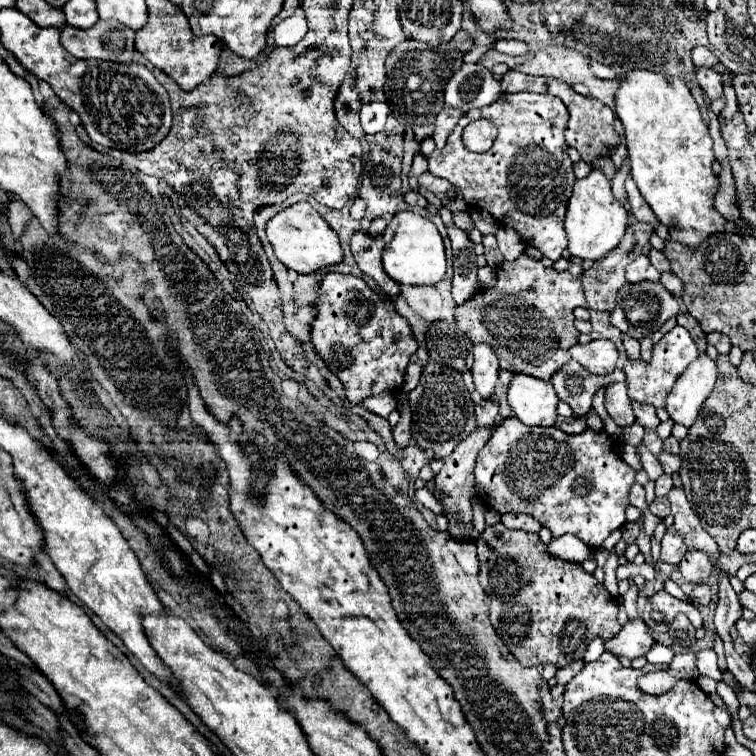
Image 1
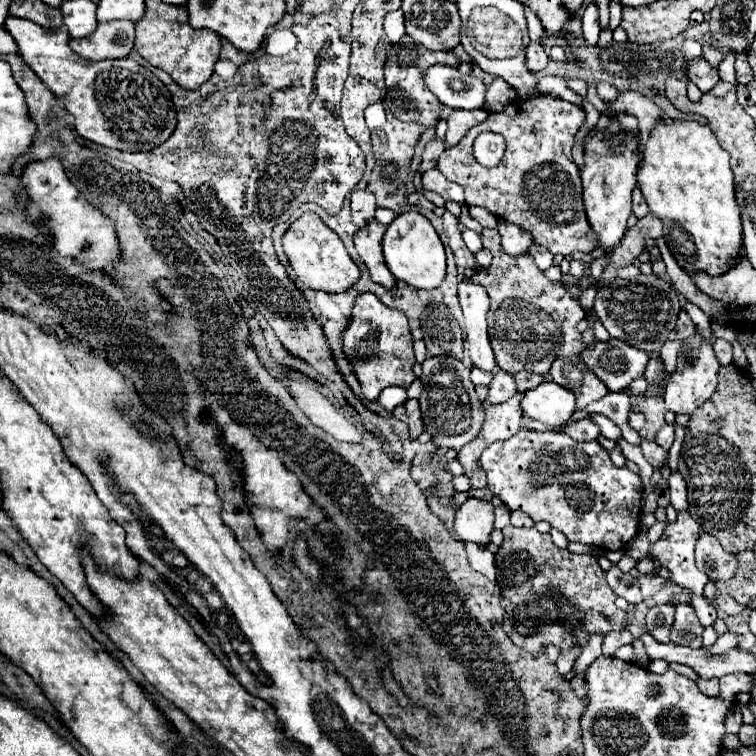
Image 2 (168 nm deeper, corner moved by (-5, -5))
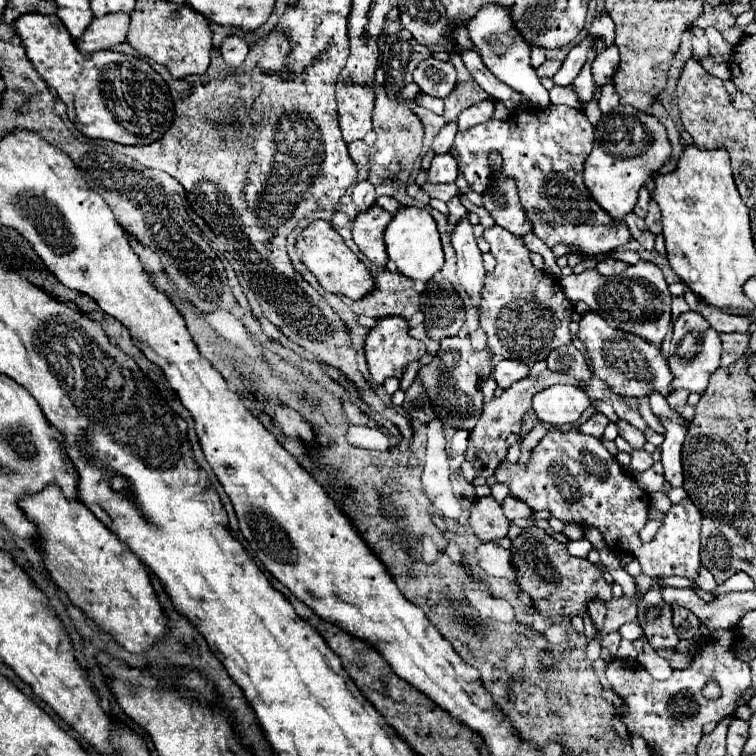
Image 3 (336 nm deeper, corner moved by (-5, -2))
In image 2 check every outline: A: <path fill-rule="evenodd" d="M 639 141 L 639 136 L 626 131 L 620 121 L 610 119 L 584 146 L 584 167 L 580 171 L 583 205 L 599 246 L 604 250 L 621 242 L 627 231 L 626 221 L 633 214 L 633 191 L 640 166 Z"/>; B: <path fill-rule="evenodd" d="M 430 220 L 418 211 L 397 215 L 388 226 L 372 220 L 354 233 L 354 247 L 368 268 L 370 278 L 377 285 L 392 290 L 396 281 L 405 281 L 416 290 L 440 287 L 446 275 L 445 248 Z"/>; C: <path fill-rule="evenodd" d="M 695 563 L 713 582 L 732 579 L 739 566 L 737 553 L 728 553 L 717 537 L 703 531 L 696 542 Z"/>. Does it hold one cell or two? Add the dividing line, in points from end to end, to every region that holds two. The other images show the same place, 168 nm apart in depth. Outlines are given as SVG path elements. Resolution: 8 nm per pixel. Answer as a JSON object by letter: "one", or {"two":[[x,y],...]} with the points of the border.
{"A":"one","B":{"two":[[387,226],[382,238],[383,259],[389,272],[397,279]]},"C":"one"}

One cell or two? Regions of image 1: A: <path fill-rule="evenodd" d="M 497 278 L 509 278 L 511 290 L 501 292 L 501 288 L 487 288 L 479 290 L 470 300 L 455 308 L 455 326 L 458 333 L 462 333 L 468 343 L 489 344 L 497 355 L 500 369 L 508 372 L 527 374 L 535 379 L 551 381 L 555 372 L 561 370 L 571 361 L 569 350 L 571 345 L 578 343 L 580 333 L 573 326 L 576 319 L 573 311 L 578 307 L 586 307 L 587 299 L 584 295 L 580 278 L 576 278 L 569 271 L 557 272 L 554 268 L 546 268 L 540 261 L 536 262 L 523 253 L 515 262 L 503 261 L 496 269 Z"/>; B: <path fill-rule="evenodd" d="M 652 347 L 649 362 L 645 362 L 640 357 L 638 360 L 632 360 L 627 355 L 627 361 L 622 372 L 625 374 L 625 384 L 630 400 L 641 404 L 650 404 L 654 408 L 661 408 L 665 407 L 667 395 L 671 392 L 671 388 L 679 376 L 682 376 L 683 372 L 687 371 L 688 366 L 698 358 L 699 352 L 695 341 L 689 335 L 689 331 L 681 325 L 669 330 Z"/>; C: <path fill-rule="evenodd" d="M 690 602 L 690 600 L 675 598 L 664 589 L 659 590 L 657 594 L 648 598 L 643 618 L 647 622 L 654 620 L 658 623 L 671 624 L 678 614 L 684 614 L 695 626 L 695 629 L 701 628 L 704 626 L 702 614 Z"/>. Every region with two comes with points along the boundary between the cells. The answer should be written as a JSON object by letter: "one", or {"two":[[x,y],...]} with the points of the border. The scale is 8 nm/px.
{"A":"one","B":"one","C":"one"}

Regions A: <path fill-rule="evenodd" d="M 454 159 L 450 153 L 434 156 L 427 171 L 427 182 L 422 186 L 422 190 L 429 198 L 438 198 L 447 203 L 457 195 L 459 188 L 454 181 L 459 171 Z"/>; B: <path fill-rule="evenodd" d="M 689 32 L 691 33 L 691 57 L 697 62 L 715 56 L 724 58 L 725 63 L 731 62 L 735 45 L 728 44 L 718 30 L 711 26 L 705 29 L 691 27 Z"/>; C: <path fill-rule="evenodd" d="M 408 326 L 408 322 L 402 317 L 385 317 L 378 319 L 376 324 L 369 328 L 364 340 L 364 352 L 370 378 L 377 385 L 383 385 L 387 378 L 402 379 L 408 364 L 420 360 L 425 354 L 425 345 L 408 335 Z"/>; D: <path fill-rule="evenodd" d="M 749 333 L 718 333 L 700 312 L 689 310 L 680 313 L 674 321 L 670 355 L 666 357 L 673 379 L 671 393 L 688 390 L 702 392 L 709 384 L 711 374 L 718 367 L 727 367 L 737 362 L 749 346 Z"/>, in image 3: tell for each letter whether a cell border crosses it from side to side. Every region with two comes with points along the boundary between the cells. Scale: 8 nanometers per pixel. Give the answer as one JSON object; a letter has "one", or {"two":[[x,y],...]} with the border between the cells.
{"A":{"two":[[427,182],[440,183],[453,183]]},"B":{"two":[[705,29],[704,35],[708,41],[708,49],[713,56]]},"C":"one","D":{"two":[[720,333],[718,337],[721,345],[718,363],[720,366]]}}

